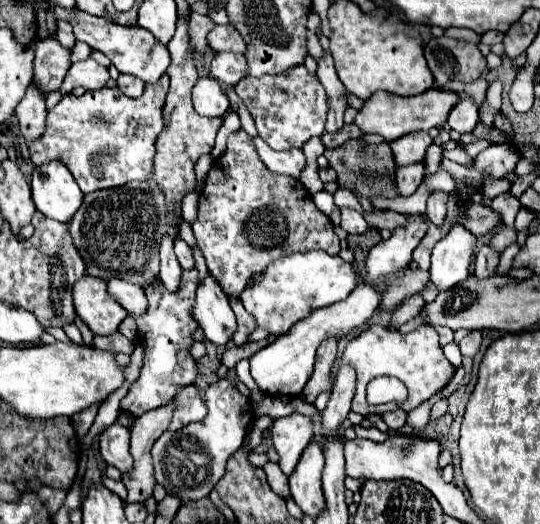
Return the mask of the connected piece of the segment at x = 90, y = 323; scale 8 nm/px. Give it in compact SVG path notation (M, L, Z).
M86 274L74 284L72 290L74 308L78 318L94 332L94 334L114 334L120 322L128 316L128 312L106 292L106 282Z

